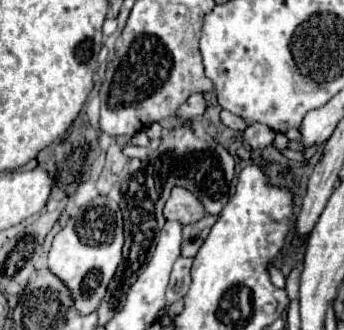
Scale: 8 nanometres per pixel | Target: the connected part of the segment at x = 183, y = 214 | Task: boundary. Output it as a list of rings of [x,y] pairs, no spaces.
[[[173,188],[171,198],[165,204],[167,220],[177,220],[181,224],[195,224],[203,216],[205,216],[205,210],[199,204],[197,196],[193,196],[185,188]]]

